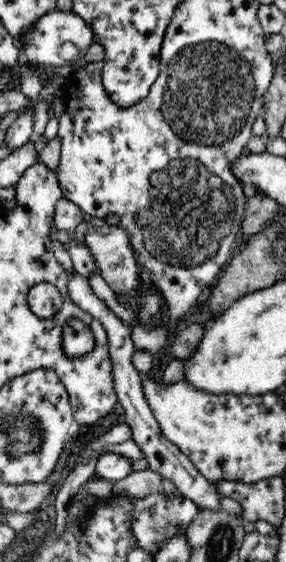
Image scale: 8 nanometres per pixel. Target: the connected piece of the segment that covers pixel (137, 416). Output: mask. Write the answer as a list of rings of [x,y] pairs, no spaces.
[[[74,271],[74,274],[69,275],[68,291],[70,292],[72,302],[77,307],[80,307],[80,310],[91,314],[106,330],[109,352],[114,367],[112,376],[114,376],[114,387],[118,398],[117,403],[120,403],[124,408],[125,423],[130,428],[131,439],[134,440],[134,443],[144,453],[149,468],[173,481],[181,495],[190,498],[201,509],[219,511],[218,509],[221,509],[221,507],[218,495],[215,492],[215,486],[196,469],[190,458],[184,455],[178,449],[178,446],[175,446],[169,439],[166,439],[146,401],[144,390],[142,389],[141,375],[138,371],[135,371],[134,364],[132,364],[132,355],[135,347],[130,330],[120,320],[120,317],[112,309],[109,309],[108,305],[98,295],[94,294],[89,282],[76,274],[76,271]]]

